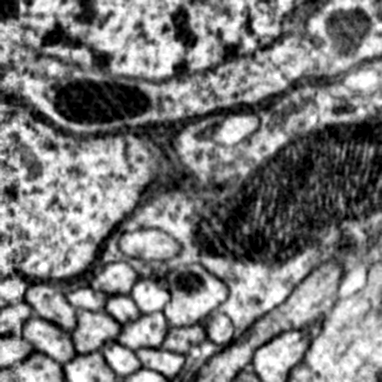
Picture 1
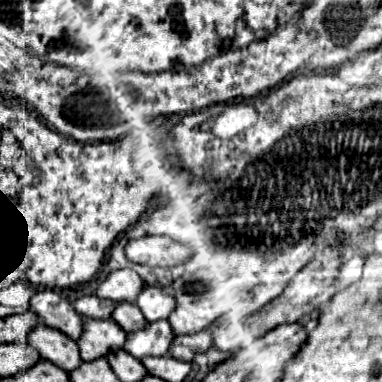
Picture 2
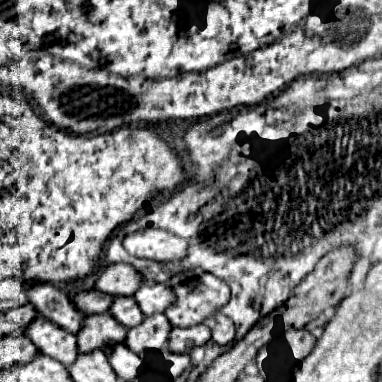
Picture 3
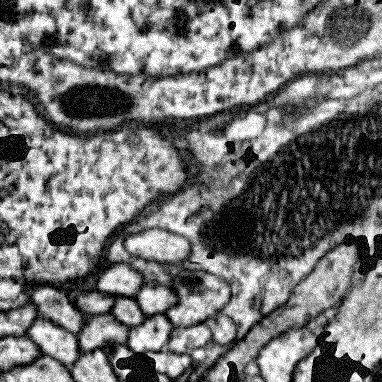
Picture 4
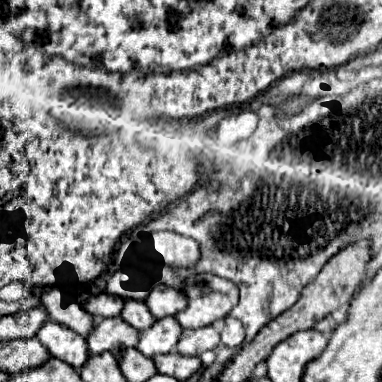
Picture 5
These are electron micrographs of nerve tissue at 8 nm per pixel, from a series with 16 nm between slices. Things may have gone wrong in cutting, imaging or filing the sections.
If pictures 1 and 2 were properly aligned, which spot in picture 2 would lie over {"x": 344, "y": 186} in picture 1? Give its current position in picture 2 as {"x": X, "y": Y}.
{"x": 339, "y": 179}

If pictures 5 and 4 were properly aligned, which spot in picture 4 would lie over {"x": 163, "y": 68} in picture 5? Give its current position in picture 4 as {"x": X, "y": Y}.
{"x": 171, "y": 70}

